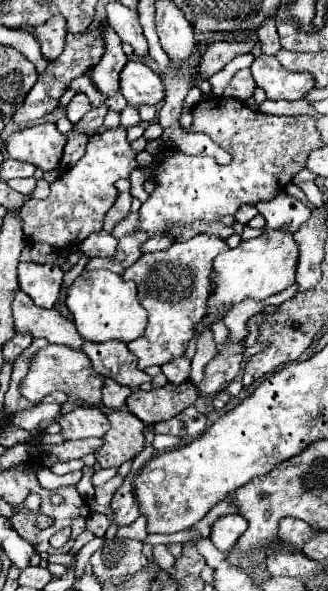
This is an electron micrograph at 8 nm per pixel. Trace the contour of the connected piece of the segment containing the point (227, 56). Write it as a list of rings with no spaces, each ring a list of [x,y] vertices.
[[[235,41],[211,43],[207,47],[207,53],[203,53],[203,61],[199,61],[199,73],[203,71],[203,77],[199,77],[199,83],[207,81],[211,75],[221,71],[237,55],[249,53],[253,49],[253,45],[255,43],[249,43],[249,41],[243,41],[243,43],[235,43]]]

